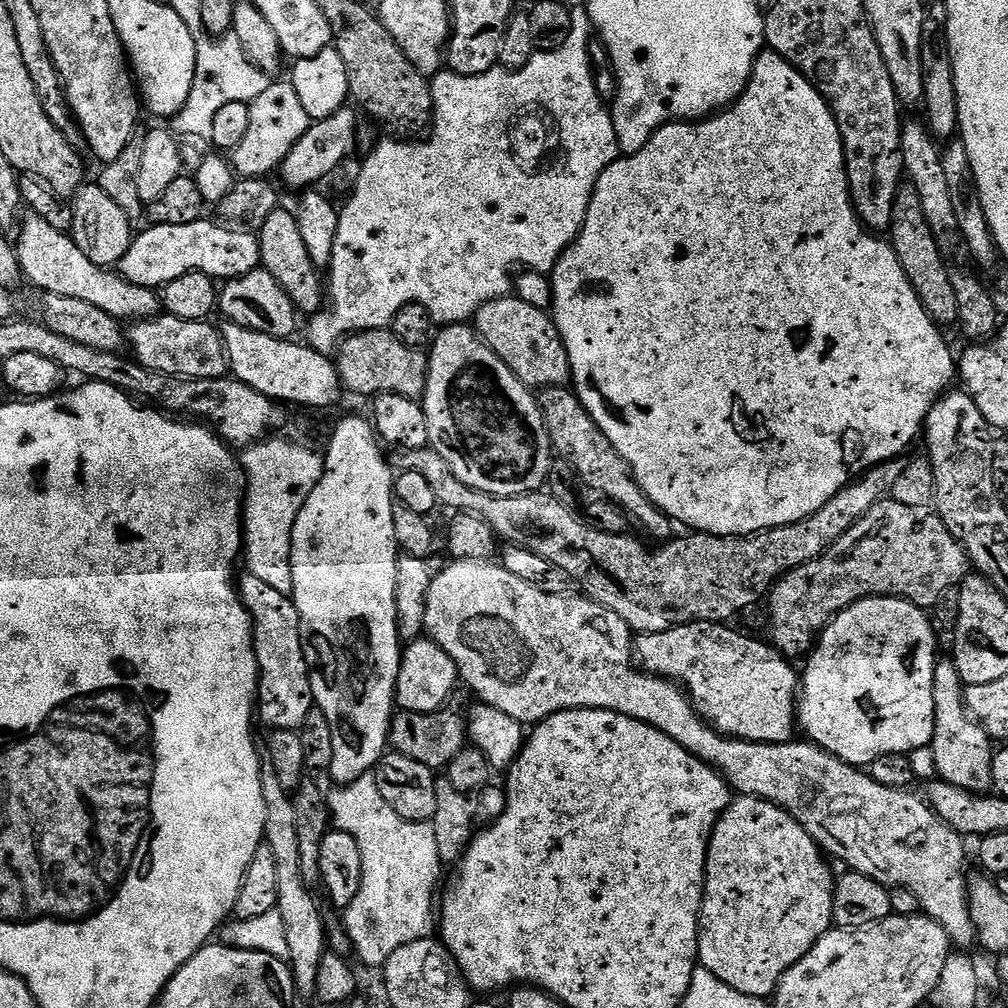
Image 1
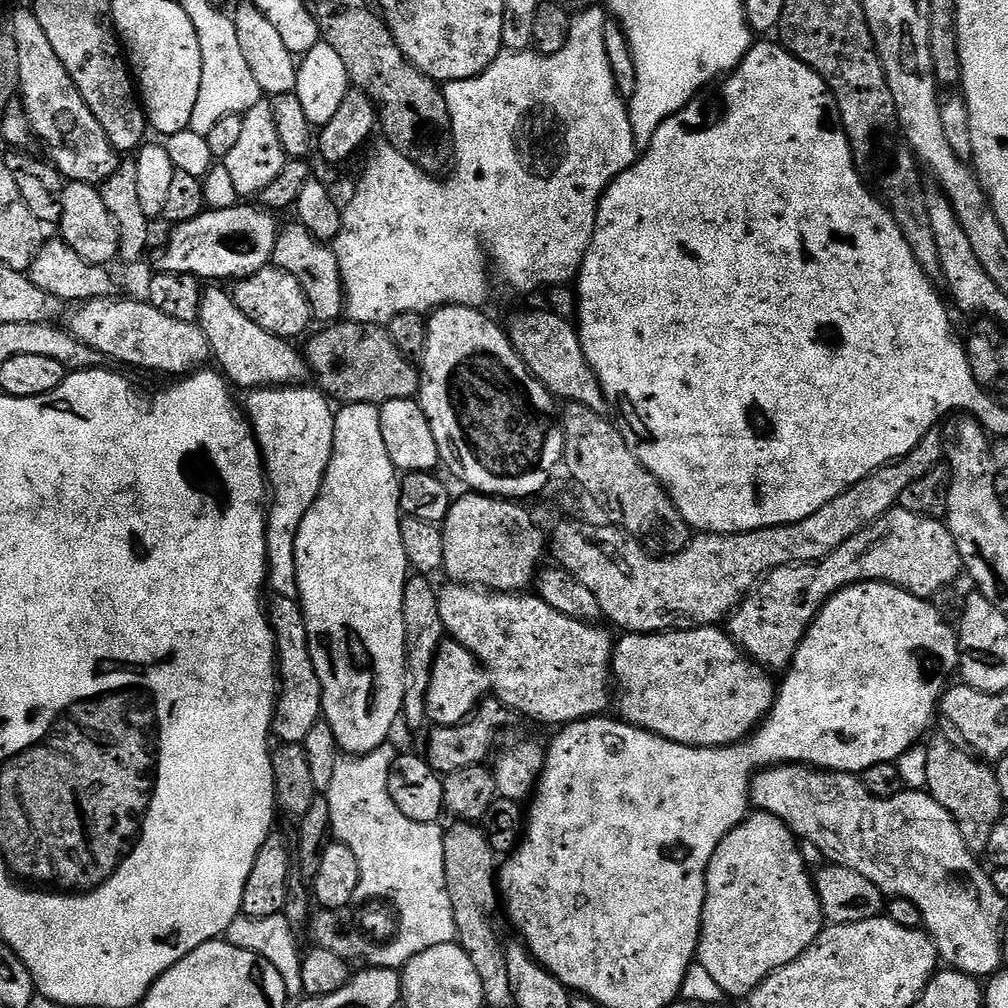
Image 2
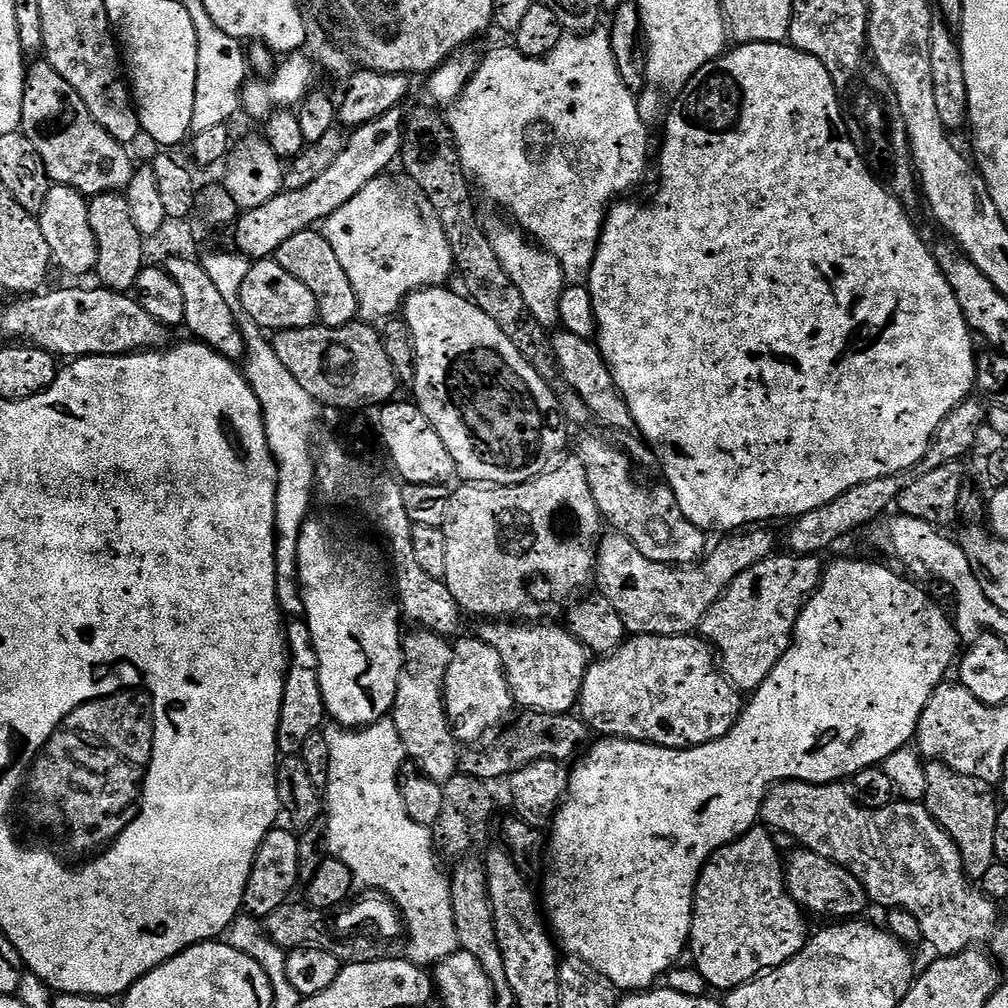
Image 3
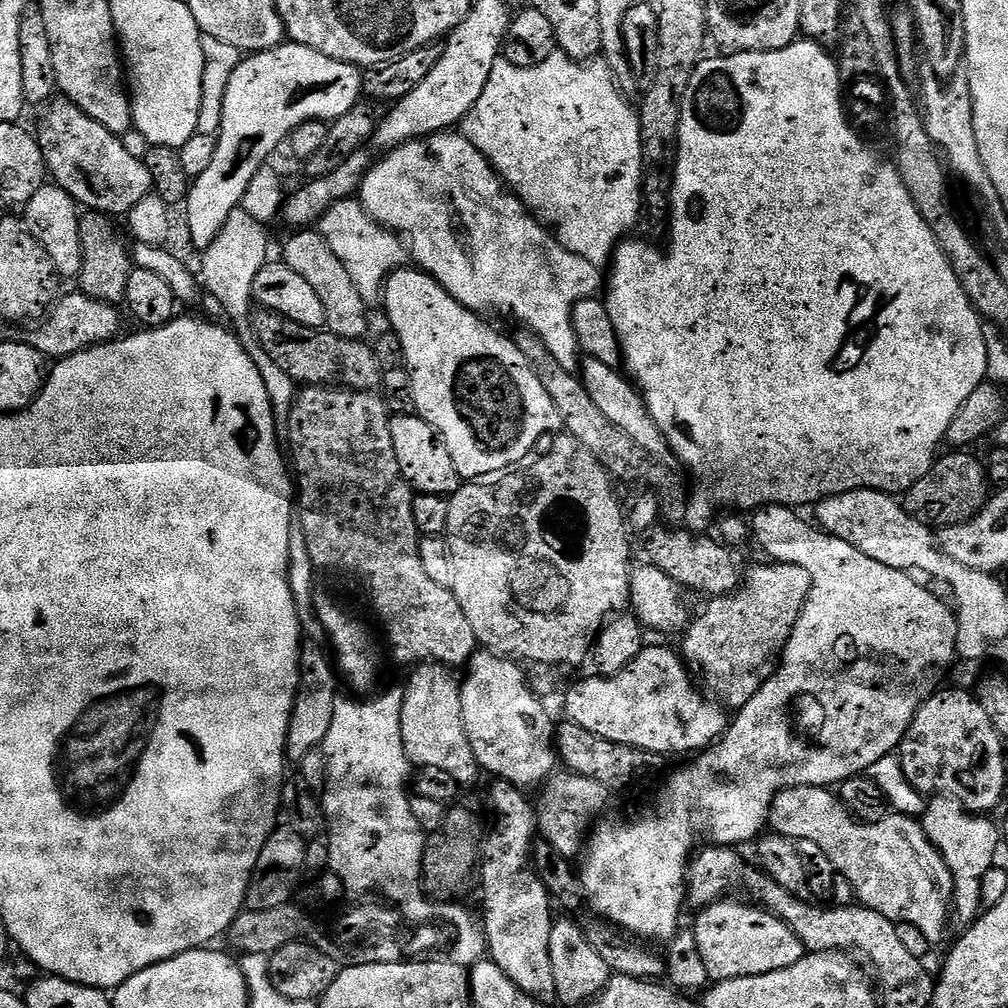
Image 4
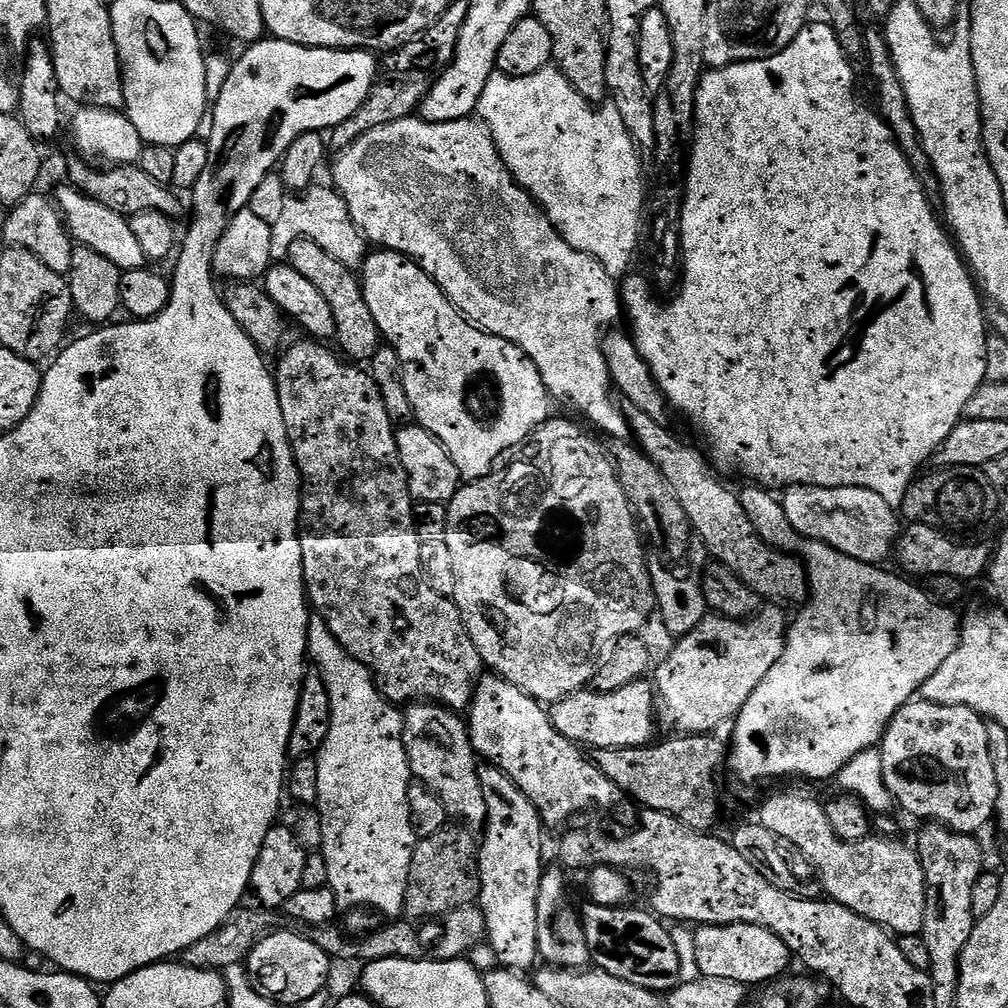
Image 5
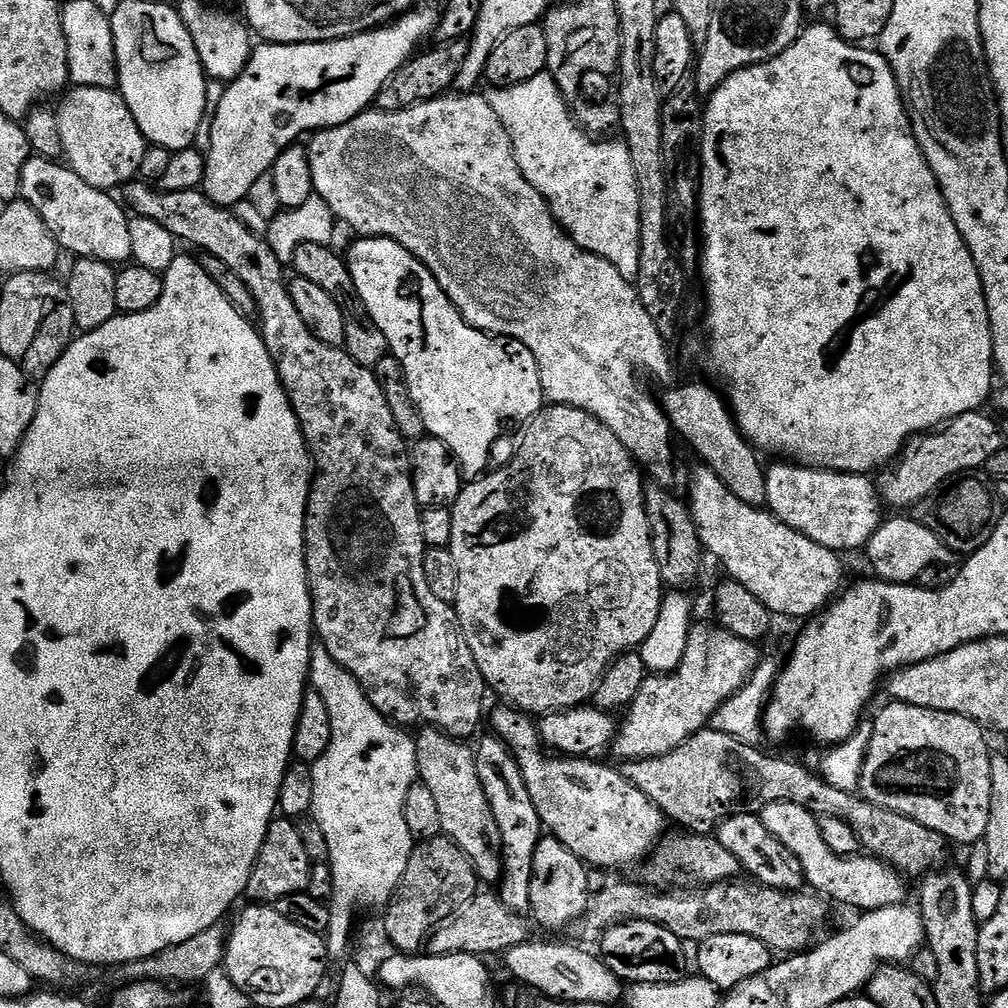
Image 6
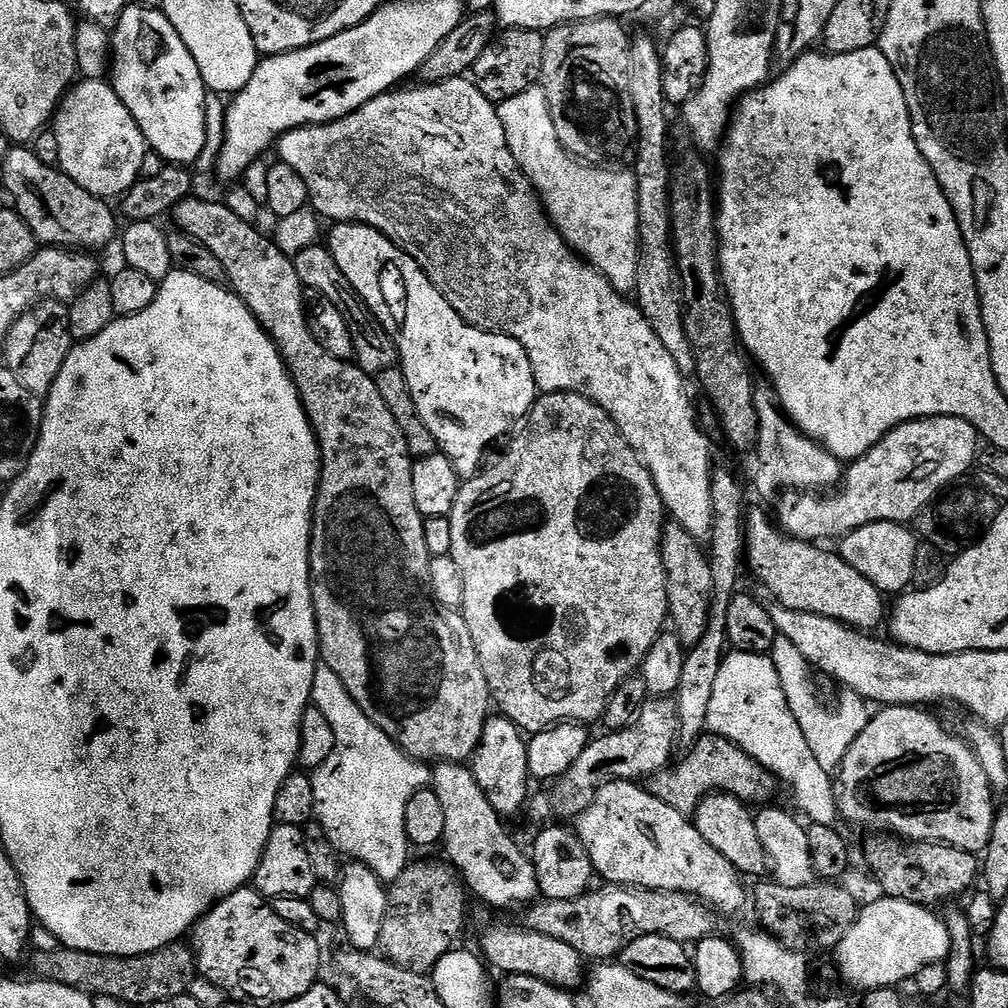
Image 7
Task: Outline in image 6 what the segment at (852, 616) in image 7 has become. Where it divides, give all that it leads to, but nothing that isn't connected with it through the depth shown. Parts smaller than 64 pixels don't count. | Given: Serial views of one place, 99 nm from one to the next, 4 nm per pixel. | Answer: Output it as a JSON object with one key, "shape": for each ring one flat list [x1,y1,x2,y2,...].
{"shape":[[700,464,690,476,689,512,694,518,701,547,724,566,729,579,737,580,762,606,766,606,773,617,793,616,803,621,824,611,846,587,844,564,832,549,806,538,798,530,786,526,778,517,764,508,755,508,729,490,724,482,707,465]]}

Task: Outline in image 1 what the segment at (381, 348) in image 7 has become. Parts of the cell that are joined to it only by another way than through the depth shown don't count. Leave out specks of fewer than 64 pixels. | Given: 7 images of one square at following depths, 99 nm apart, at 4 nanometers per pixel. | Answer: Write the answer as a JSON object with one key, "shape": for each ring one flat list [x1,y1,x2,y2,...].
{"shape":[[278,206,270,218,258,229,258,239,260,242,260,263,265,272,274,274,278,286,286,290,292,305,296,307,297,313,312,312,316,314,320,308,326,304,326,280,322,277,321,269,314,266,310,260,309,251,306,250,302,233,299,230,297,213,290,210,287,212,284,206]]}

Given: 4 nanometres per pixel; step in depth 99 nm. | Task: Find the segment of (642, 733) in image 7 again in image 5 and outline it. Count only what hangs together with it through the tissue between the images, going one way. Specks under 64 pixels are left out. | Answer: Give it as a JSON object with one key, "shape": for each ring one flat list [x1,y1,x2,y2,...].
{"shape":[[764,606,746,620,708,614,698,627,675,641,672,653,656,672,654,684,677,733,712,734,720,725,735,721,750,694,758,690,758,682,782,658,790,627,784,612,780,606]]}

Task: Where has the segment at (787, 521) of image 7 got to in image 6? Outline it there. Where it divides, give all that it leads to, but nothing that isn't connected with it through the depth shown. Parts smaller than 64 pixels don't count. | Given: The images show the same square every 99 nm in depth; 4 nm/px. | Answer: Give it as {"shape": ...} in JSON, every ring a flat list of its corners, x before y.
{"shape":[[983,411,967,412,961,416,956,416,949,420,939,430,929,431,927,434,913,436,904,446,904,451,900,453,895,461,893,472,885,471,884,477,878,480,878,495,885,505,888,504,892,510,912,510,918,502,922,502,934,490,938,490,944,483,954,476,971,473,973,470,980,470,984,463,991,456,996,456,1000,452,1000,428,988,416,983,416]]}

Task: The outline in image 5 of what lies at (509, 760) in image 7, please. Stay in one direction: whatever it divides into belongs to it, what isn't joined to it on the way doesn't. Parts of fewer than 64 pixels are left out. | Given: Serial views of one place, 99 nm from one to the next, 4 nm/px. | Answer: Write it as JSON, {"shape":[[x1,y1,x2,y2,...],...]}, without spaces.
{"shape":[[487,762,480,764,480,785,482,798,486,798,486,823,483,825,484,840,479,845,480,854,480,899,479,908,484,912,486,944,492,947,501,965,513,970,535,969,540,960,538,948,538,894,539,886,544,877,546,861,544,861,544,832,546,825,540,819,538,810,518,790,516,785,501,768]]}

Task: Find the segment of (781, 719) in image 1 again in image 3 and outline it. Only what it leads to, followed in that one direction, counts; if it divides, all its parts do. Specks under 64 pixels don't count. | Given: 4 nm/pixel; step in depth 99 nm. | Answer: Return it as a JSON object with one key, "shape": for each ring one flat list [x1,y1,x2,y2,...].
{"shape":[[636,634,625,639,624,645,616,652,613,652,611,656,589,663,588,669,584,672,584,680,580,684,580,699,578,701,578,715,593,733,600,732,596,734,601,737,617,736,619,740,637,740,643,744,657,744,663,748,697,748,703,744,714,742,718,738,728,735,730,729,736,725,736,720,739,718,741,711,741,693,724,679,713,649,696,634,685,634,683,636,645,636]]}

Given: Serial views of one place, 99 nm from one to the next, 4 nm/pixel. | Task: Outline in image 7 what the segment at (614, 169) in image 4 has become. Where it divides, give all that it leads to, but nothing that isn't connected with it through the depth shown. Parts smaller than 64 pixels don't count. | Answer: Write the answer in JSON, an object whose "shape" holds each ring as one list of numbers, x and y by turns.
{"shape":[[539,86,522,90,522,94,509,100,499,101,498,111,502,130,506,130,510,154,514,154,525,178,536,189,536,195,553,226,560,231,572,251,597,268,616,290,631,293,636,287,636,271,640,265,640,207,635,175,631,171,620,172,624,170,613,170,608,166,589,166,569,154,558,142,558,130,554,130,554,118,548,109,546,94]]}

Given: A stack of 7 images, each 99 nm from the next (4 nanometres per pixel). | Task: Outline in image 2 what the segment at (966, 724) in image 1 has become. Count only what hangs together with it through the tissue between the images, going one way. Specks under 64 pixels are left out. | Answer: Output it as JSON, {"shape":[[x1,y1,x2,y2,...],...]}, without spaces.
{"shape":[[944,736,927,741,926,791,954,818,970,851,984,854,988,851,990,830,994,830,1001,816,1005,815,1006,801,1002,798,1002,790,998,790,995,771,977,759,971,751,956,744,951,744]]}

